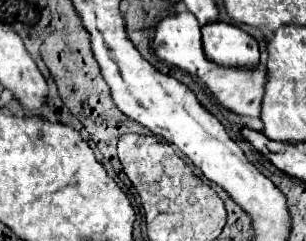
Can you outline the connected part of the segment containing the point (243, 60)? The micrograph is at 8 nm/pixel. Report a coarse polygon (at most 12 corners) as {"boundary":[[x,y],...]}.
{"boundary":[[205,23],[205,53],[217,65],[251,67],[259,45],[243,29]]}

